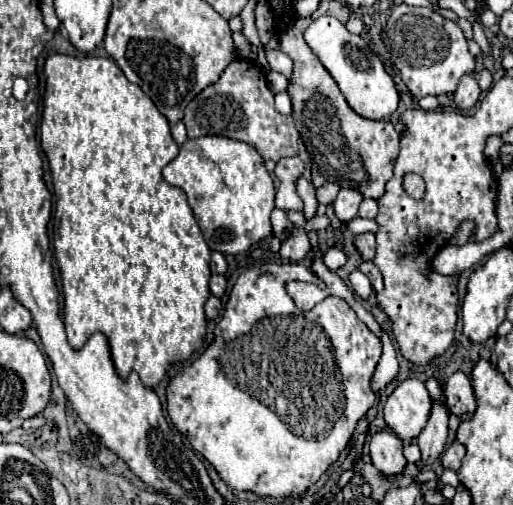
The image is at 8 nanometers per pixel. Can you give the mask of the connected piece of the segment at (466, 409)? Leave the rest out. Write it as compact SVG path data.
M454 372L446 384L444 384L444 394L446 394L446 406L452 414L456 416L470 416L476 410L476 398L472 390L472 382L464 372Z

